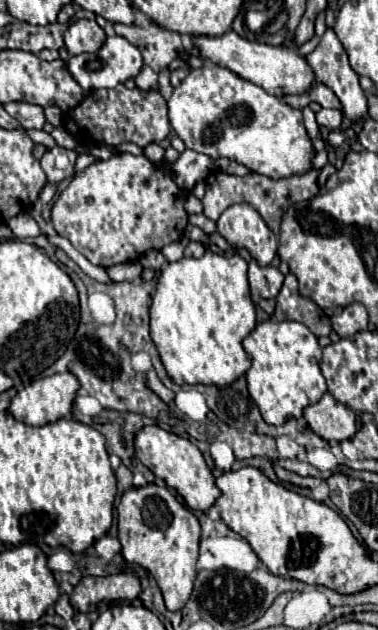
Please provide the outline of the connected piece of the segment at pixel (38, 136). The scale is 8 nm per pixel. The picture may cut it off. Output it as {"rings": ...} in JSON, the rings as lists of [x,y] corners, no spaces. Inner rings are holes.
{"rings":[[[32,130],[32,132],[28,132],[28,134],[30,134],[30,138],[32,138],[36,144],[44,144],[44,146],[48,146],[48,148],[54,148],[54,146],[56,146],[56,140],[54,140],[50,134],[42,132],[42,130]]]}

